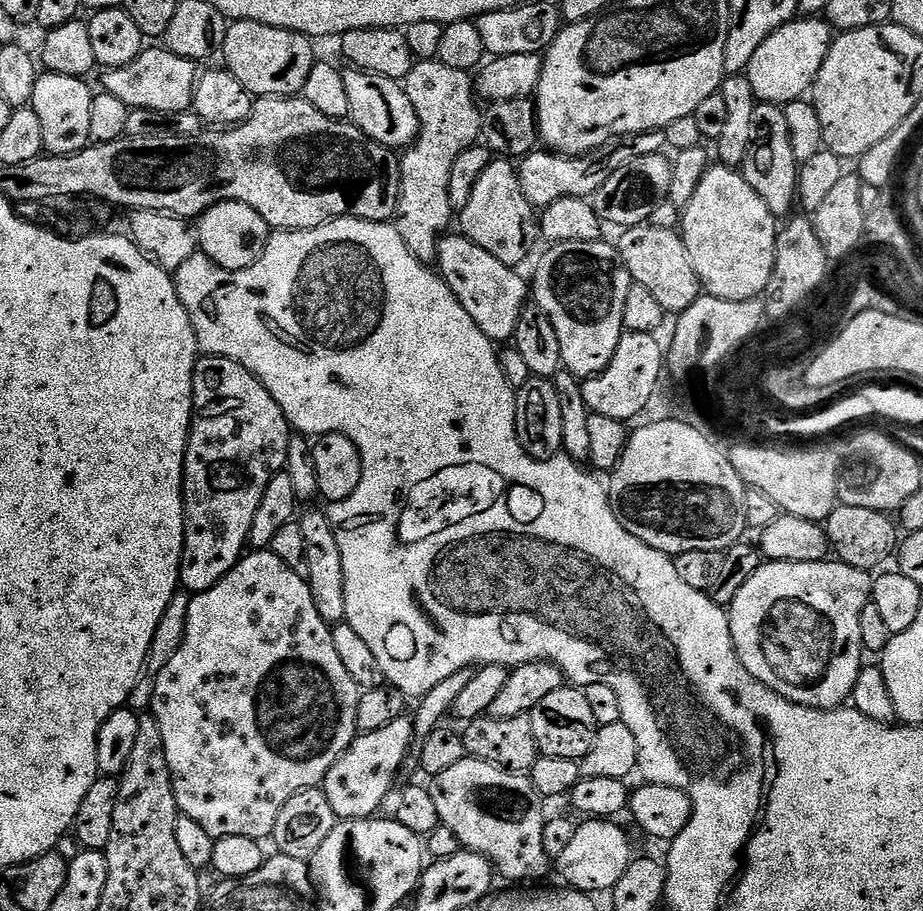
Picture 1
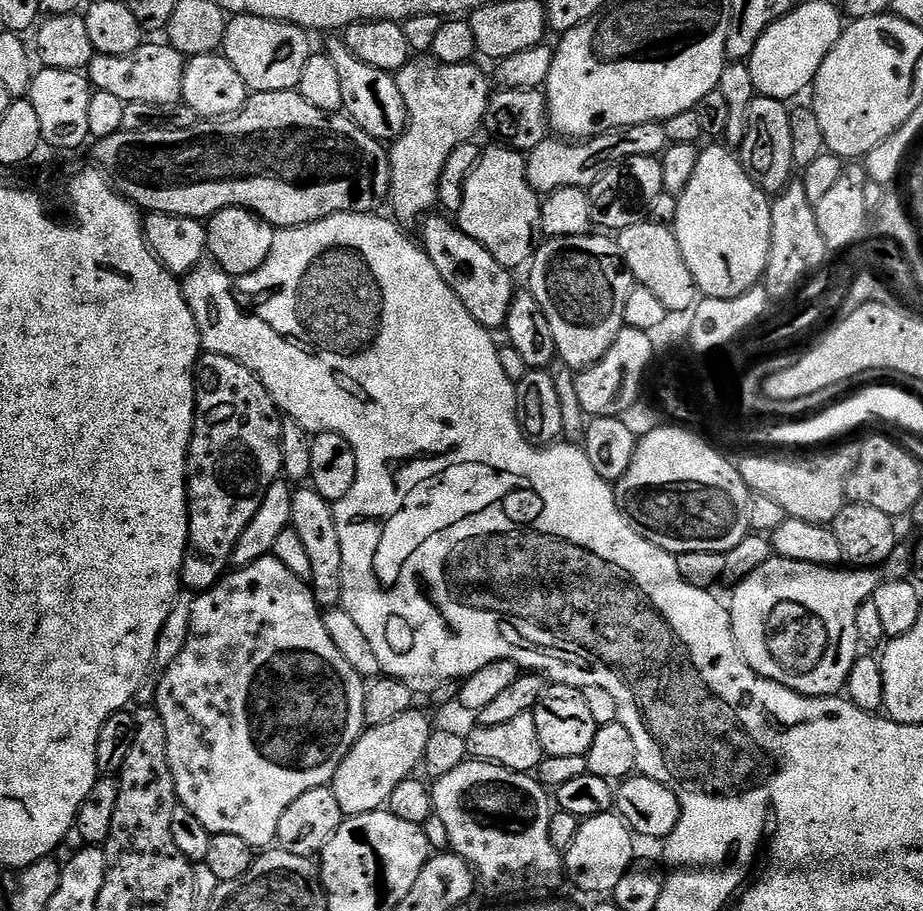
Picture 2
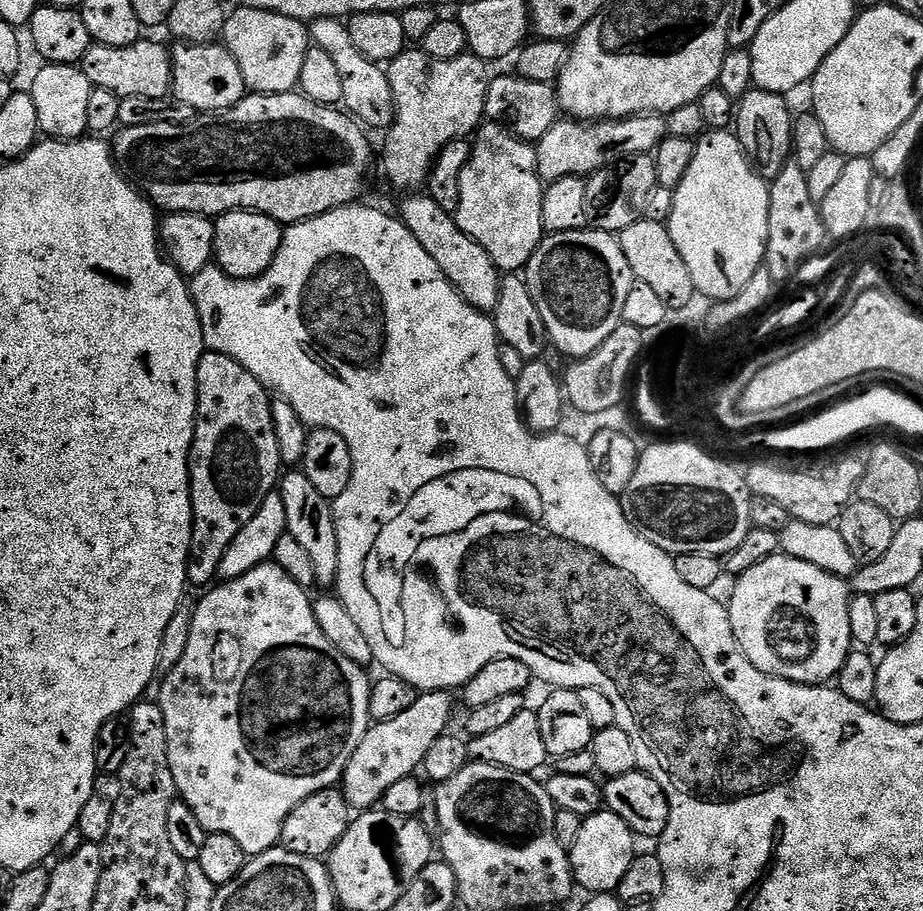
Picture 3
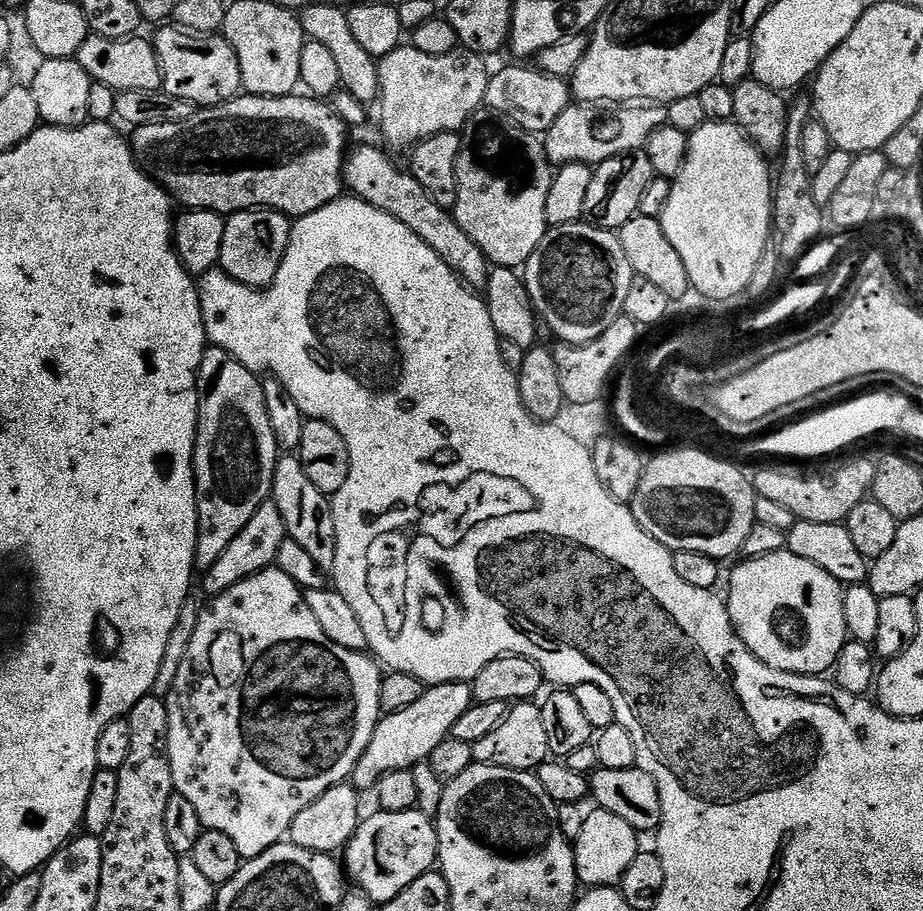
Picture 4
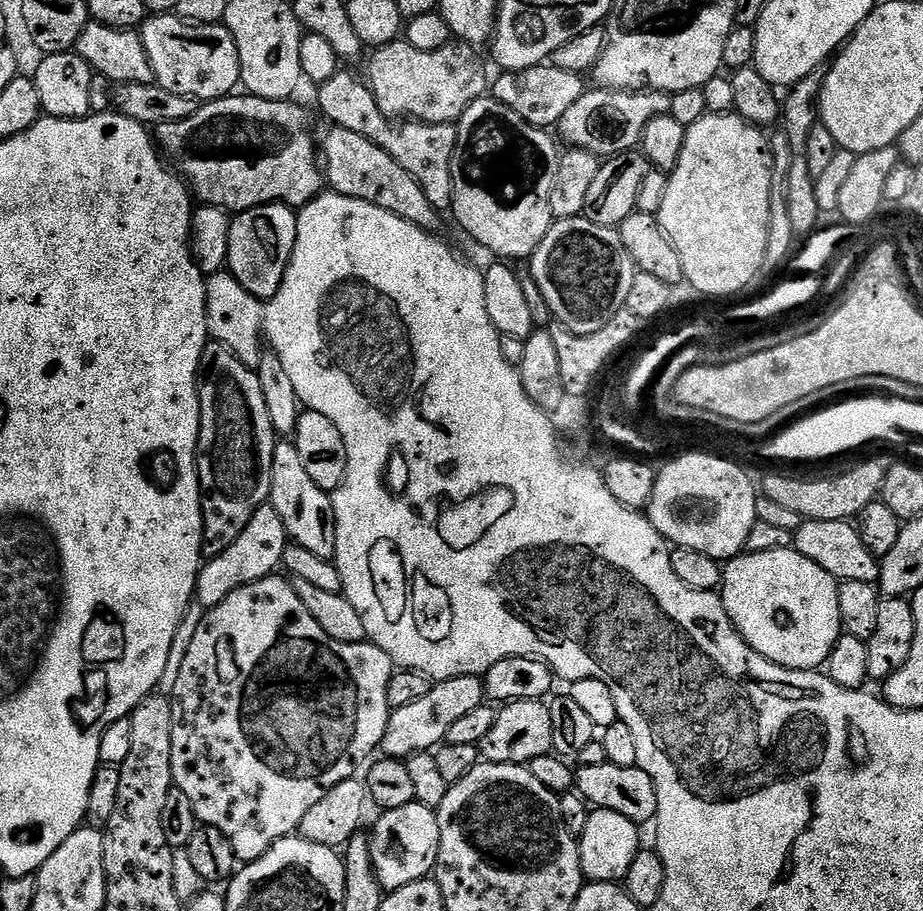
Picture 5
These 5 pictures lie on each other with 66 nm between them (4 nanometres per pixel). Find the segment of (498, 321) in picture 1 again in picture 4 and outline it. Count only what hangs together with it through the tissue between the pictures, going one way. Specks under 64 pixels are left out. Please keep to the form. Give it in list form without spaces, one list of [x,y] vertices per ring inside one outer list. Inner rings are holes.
[[[364,144],[361,148],[353,147],[347,153],[344,161],[344,186],[345,189],[355,199],[364,200],[370,206],[374,206],[378,210],[382,210],[386,214],[390,214],[394,218],[398,218],[398,222],[402,222],[402,226],[406,226],[406,230],[414,230],[414,234],[418,234],[418,238],[422,238],[422,242],[426,242],[426,246],[430,246],[430,250],[434,250],[434,254],[438,254],[438,258],[442,258],[442,262],[446,262],[446,266],[450,266],[450,270],[454,270],[456,275],[473,290],[483,289],[488,282],[488,273],[490,271],[490,261],[484,257],[484,252],[478,245],[466,235],[458,225],[456,225],[455,215],[449,209],[438,206],[438,202],[434,202],[434,198],[430,198],[424,193],[423,186],[412,177],[411,171],[399,168],[386,153],[385,149],[371,148],[370,145]]]

